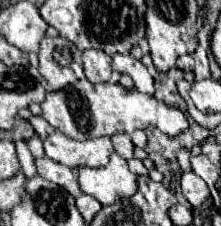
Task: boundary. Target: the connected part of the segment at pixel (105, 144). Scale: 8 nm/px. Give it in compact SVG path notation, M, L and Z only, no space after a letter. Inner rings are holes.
M56 130L44 140L44 150L48 158L62 162L70 168L80 168L80 166L100 168L110 162L110 154L114 152L114 146L110 138L80 142L80 140L66 138L62 132Z

